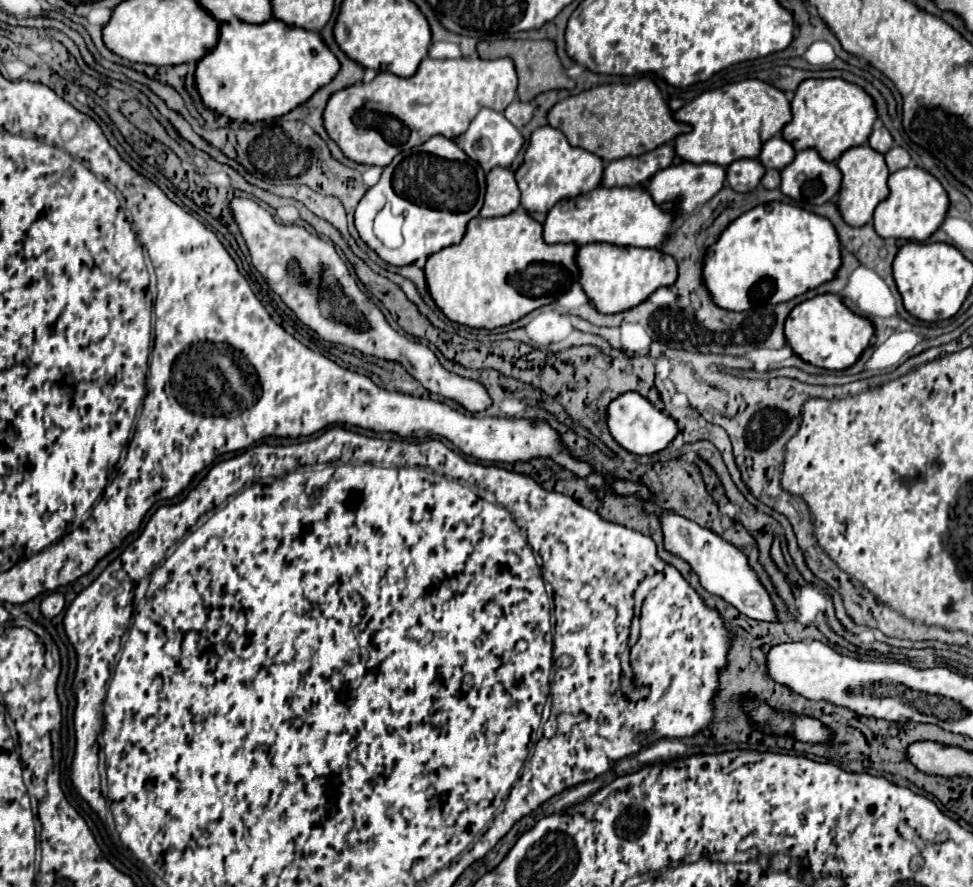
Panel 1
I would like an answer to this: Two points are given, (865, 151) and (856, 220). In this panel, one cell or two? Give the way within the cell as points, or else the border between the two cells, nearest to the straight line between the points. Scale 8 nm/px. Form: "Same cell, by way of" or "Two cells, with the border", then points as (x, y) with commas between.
Same cell, by way of (867, 165), (855, 195)

